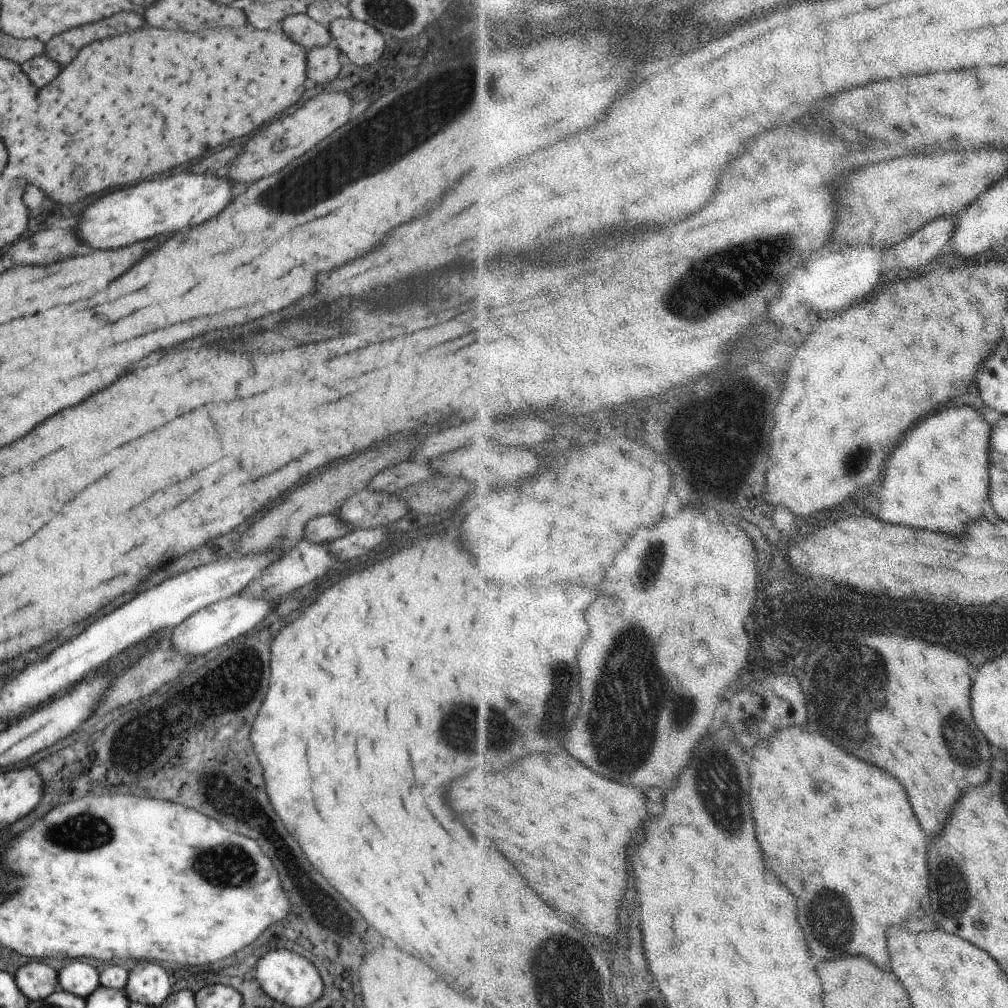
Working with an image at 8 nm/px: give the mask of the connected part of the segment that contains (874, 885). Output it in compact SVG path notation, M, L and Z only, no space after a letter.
M794 725L779 730L779 733L769 738L769 741L760 741L752 750L752 754L754 754L754 762L752 762L752 798L754 800L752 802L756 808L758 834L760 834L760 840L764 842L764 850L768 850L768 862L772 862L772 870L776 870L780 878L784 878L784 882L788 882L788 886L796 890L800 898L800 922L804 922L804 930L808 930L808 942L812 942L814 954L818 954L822 960L848 958L852 954L868 954L870 958L876 958L880 966L888 966L892 964L890 946L886 938L886 932L890 926L906 926L906 928L910 926L912 930L936 928L932 910L930 910L930 898L928 898L926 834L920 830L920 820L912 808L908 790L892 772L880 768L878 764L858 758L856 754L848 752L844 746L836 744L832 738L820 734L820 730L813 730L809 725Z

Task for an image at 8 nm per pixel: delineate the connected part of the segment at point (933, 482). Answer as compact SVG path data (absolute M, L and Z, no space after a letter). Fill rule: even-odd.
M956 406L940 410L920 422L918 428L908 434L908 440L896 450L894 460L890 464L890 474L884 486L884 504L880 516L888 522L896 524L914 524L924 530L940 530L952 532L960 530L962 522L972 522L982 514L982 506L988 500L990 482L988 482L988 466L990 466L990 438L992 427L984 415L974 406Z

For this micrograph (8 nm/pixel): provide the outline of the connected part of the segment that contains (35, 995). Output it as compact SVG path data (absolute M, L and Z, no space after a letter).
M42 962L26 963L13 976L22 994L30 1001L44 1000L60 988L58 973Z

